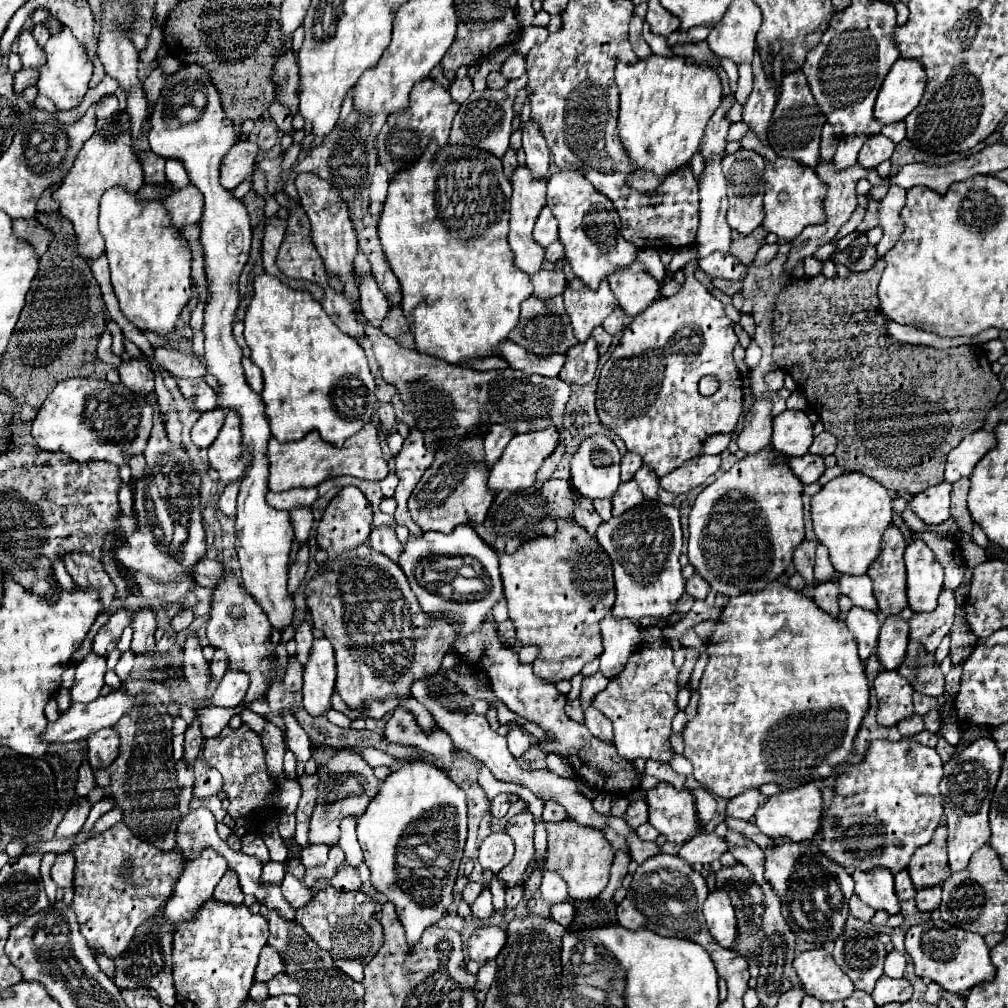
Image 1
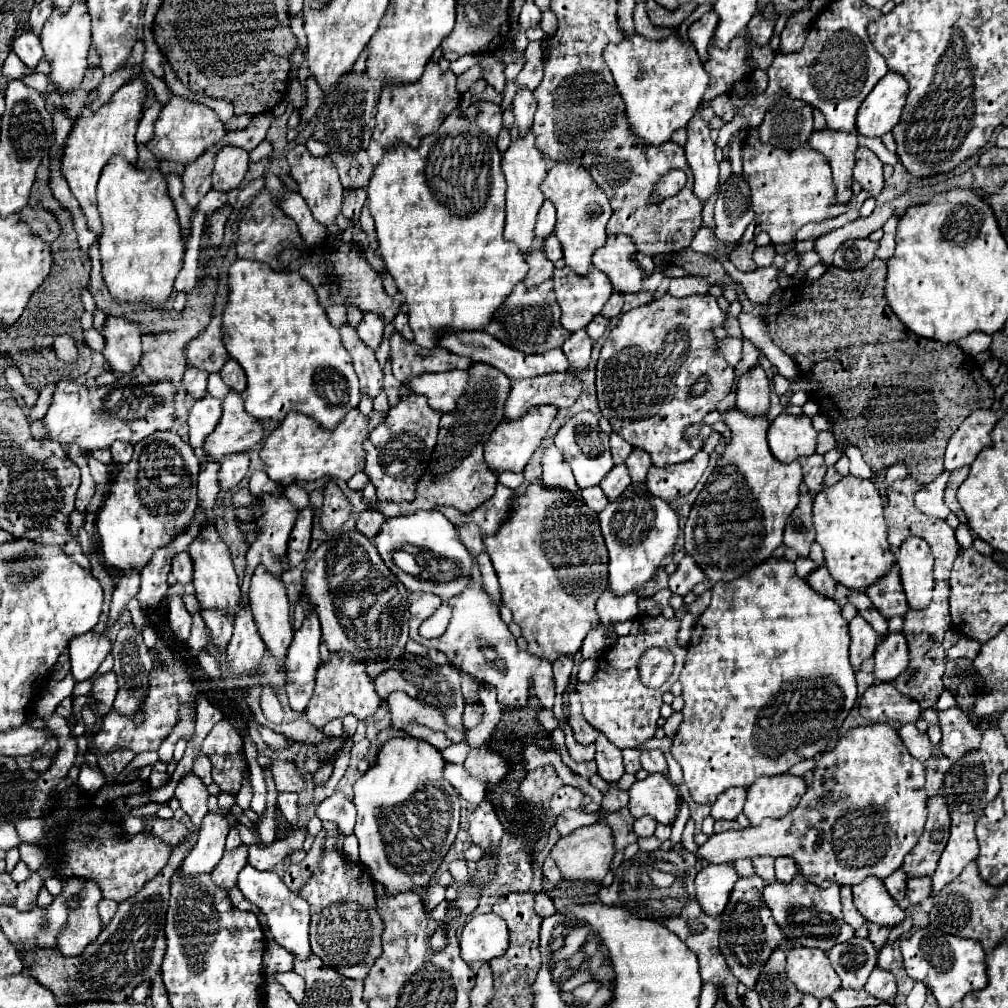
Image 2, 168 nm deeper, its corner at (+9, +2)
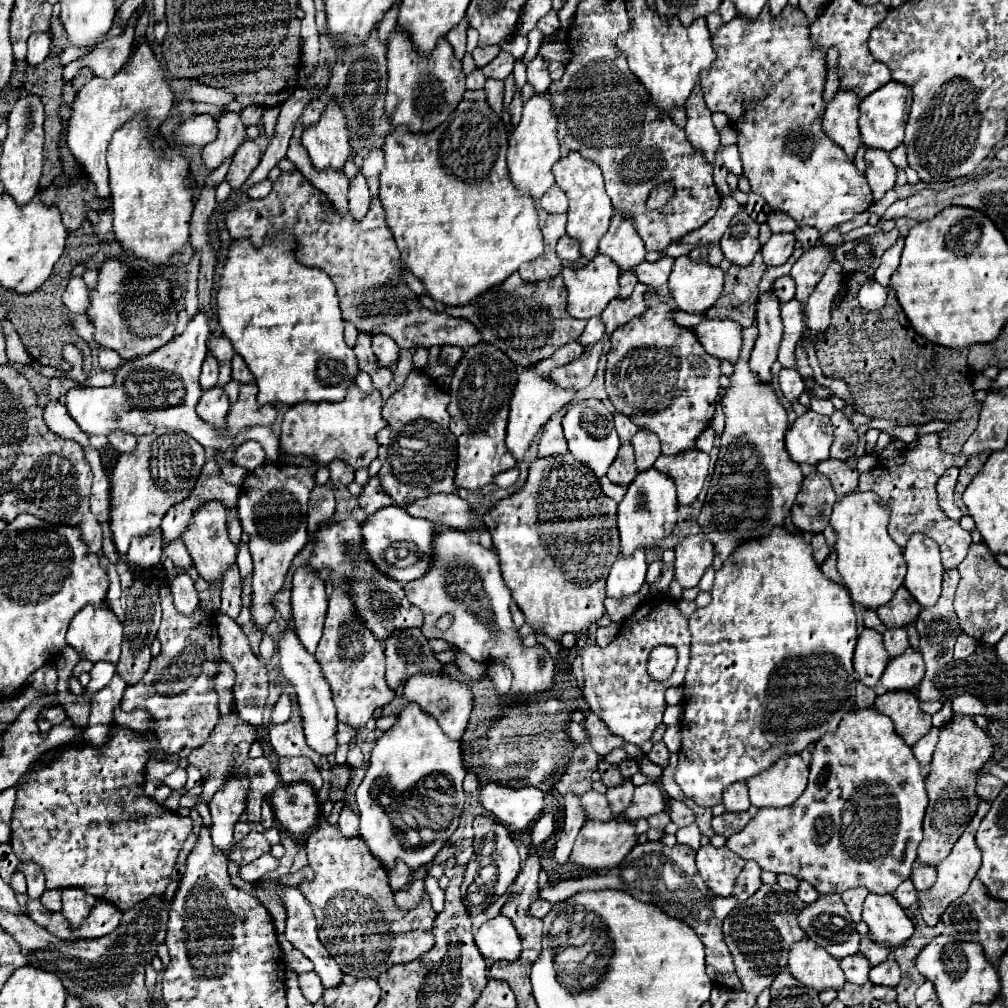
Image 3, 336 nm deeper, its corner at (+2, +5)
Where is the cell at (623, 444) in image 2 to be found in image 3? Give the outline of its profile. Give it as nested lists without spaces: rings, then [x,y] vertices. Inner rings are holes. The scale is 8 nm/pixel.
[[[618,411],[614,413],[614,423],[616,423],[616,431],[618,431],[618,437],[622,443],[630,443],[634,439],[634,435],[638,433],[638,427],[626,415],[620,415]]]

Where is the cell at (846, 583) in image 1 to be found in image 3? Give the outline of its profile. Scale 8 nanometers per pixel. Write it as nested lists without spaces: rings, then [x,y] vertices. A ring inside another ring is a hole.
[[[902,627],[886,629],[886,631],[884,631],[884,647],[886,647],[886,651],[888,651],[890,657],[900,655],[900,653],[908,647],[906,629],[902,629]]]

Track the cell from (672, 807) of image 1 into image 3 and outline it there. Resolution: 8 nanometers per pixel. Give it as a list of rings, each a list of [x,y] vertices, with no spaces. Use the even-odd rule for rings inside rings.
[[[644,783],[634,789],[632,805],[626,809],[624,817],[628,817],[628,821],[638,821],[640,817],[650,817],[650,815],[662,813],[662,811],[666,811],[666,807],[668,807],[668,797],[662,791],[662,785]]]

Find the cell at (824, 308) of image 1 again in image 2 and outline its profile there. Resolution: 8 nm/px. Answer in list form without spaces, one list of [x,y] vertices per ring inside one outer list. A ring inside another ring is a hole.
[[[685,248],[673,254],[673,264],[685,268],[689,274],[705,276],[711,285],[716,285],[724,279],[729,280],[729,284],[737,288],[737,298],[741,300],[743,310],[765,316],[773,342],[783,352],[791,354],[791,358],[799,366],[799,376],[815,380],[823,386],[821,392],[811,392],[811,400],[815,400],[821,406],[821,410],[833,420],[837,448],[843,450],[843,444],[839,440],[847,438],[853,446],[857,446],[863,452],[863,460],[873,470],[883,470],[887,466],[893,466],[895,462],[905,460],[909,476],[915,476],[919,484],[935,480],[943,472],[943,454],[953,432],[973,410],[991,408],[995,400],[993,388],[981,376],[981,370],[973,356],[963,352],[957,344],[941,344],[935,340],[915,336],[891,312],[883,292],[887,264],[879,258],[871,260],[861,270],[841,270],[831,266],[813,284],[803,282],[787,288],[783,300],[773,296],[769,306],[751,304],[745,292],[725,274],[723,265],[710,256]]]

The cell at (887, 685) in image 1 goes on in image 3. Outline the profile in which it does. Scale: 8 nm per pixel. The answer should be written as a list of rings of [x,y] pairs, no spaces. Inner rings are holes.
[[[886,691],[876,697],[874,709],[894,721],[896,733],[908,745],[914,745],[932,727],[930,715],[922,713],[920,701],[912,691]]]

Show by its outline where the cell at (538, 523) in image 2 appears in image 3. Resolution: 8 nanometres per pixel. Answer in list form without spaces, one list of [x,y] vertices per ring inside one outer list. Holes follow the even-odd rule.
[[[570,453],[564,455],[564,459],[534,461],[526,485],[508,499],[498,501],[484,515],[484,523],[492,535],[494,551],[500,557],[502,577],[512,591],[512,599],[534,631],[560,641],[564,633],[586,633],[588,627],[606,613],[604,583],[612,563],[620,555],[616,503],[600,491],[598,479]]]

